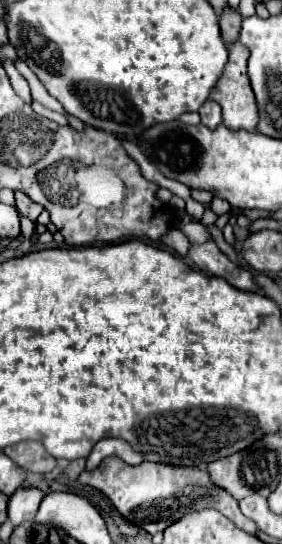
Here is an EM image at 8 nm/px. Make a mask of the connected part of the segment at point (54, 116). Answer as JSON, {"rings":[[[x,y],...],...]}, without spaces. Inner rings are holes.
{"rings":[[[32,100],[32,110],[34,110],[38,116],[44,116],[44,118],[54,120],[54,122],[58,122],[58,124],[68,124],[68,122],[66,122],[66,118],[64,118],[62,114],[58,114],[58,112],[54,112],[54,110],[50,110],[50,108],[42,106],[38,100]]]}

